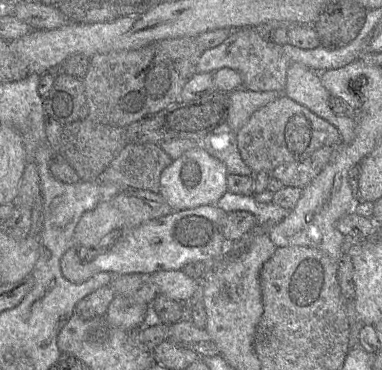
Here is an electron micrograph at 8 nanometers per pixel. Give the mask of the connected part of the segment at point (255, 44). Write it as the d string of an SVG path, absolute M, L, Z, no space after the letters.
M255 27L233 29L220 45L204 50L198 64L198 73L214 73L221 68L231 68L242 78L241 88L251 91L284 92L290 60L283 51L283 45L265 40Z

